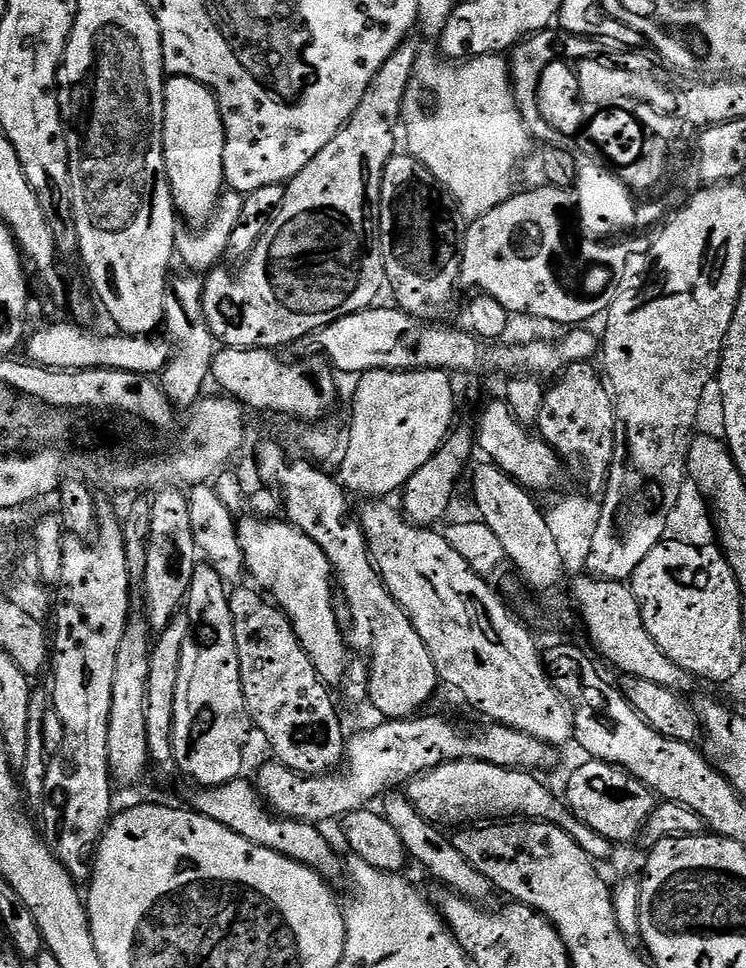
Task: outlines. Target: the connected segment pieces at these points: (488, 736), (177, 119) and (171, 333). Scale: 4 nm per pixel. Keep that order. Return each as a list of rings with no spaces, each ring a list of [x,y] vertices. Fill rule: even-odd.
[[[417,714],[407,720],[384,720],[369,732],[356,732],[347,737],[342,767],[323,776],[302,776],[279,762],[267,762],[254,776],[254,784],[265,805],[275,815],[301,822],[339,821],[346,814],[369,807],[376,795],[385,793],[391,784],[407,785],[422,772],[429,772],[451,760],[485,760],[503,768],[540,770],[559,762],[557,745],[547,744],[530,734],[489,723],[485,732],[455,728],[440,716]]]
[[[185,76],[171,77],[164,85],[164,157],[177,213],[207,223],[226,188],[224,123],[215,92]]]
[[[192,278],[196,280],[176,280],[171,281],[168,293],[166,294],[166,302],[164,303],[164,324],[168,332],[166,336],[174,345],[172,359],[168,361],[168,365],[164,367],[162,375],[159,377],[158,383],[173,405],[179,406],[181,409],[187,410],[201,399],[204,383],[209,383],[212,375],[212,359],[216,357],[218,351],[218,341],[216,335],[210,330],[210,326],[204,317],[204,307],[202,306],[202,298],[204,297],[204,282],[200,278]]]

